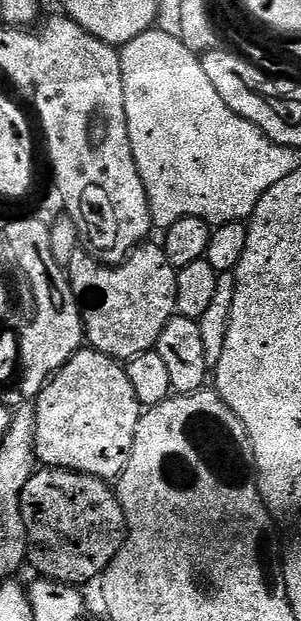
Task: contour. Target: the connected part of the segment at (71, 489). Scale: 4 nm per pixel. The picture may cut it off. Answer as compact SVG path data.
M39 467L33 476L28 478L28 482L22 491L22 521L26 527L26 538L28 541L28 560L32 565L35 564L39 568L43 577L57 580L64 584L72 584L82 586L85 580L97 581L102 573L106 571L106 567L110 564L112 558L118 553L122 546L122 541L126 535L126 515L118 501L117 491L107 481L89 476L88 474L80 474L79 472L69 472L63 468L47 468Z

